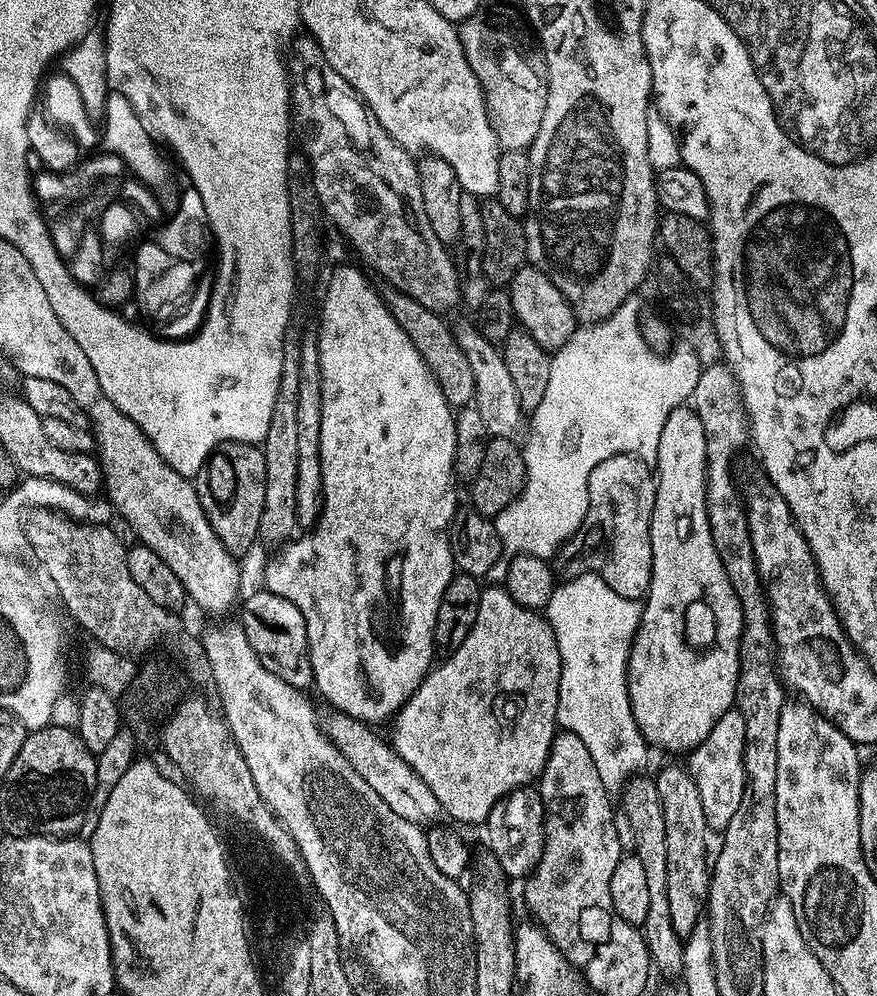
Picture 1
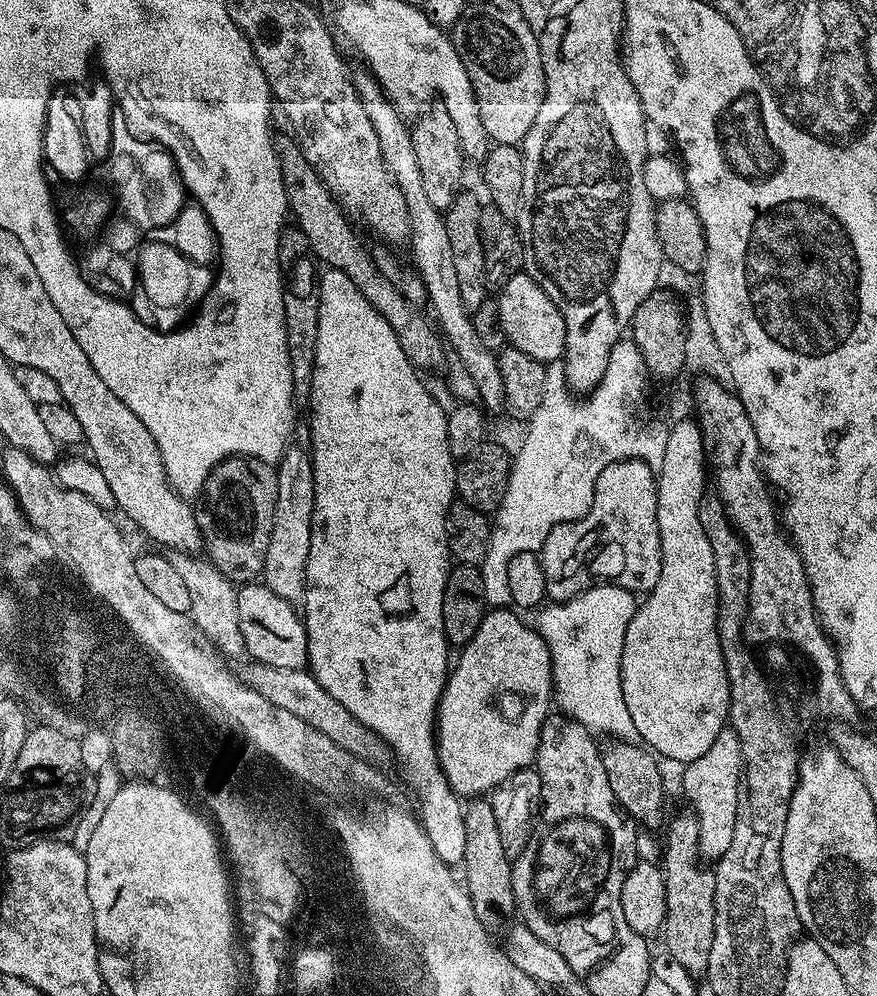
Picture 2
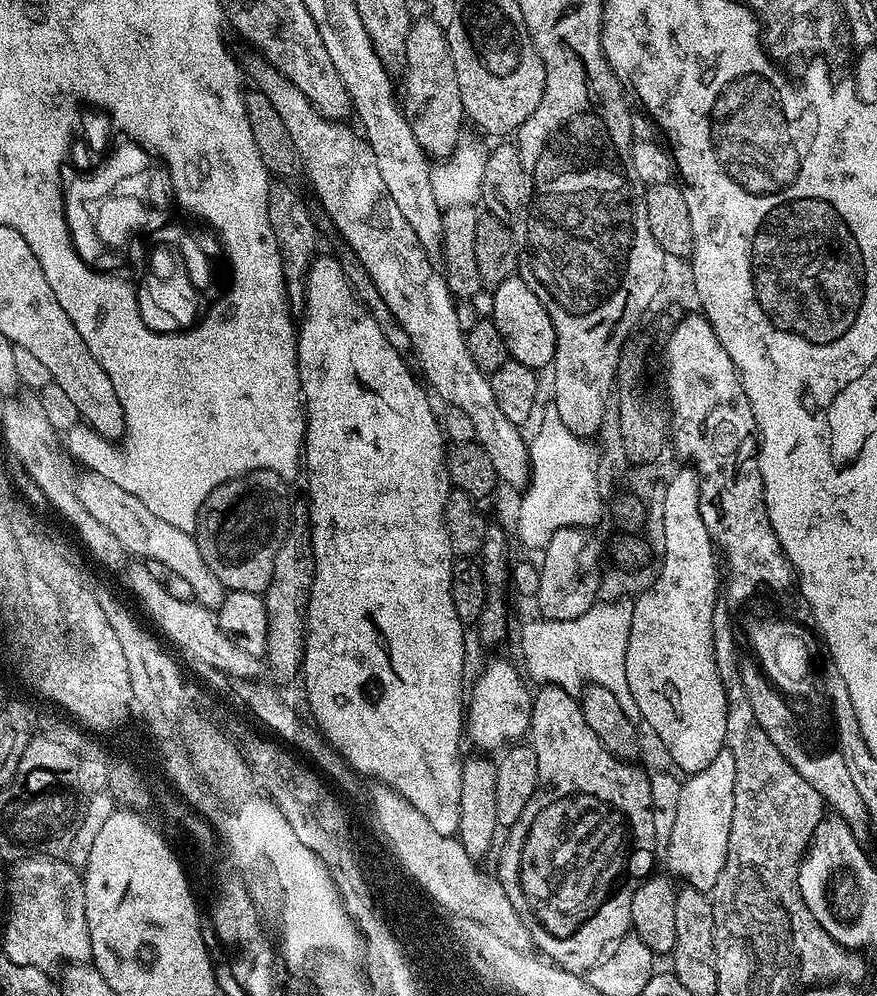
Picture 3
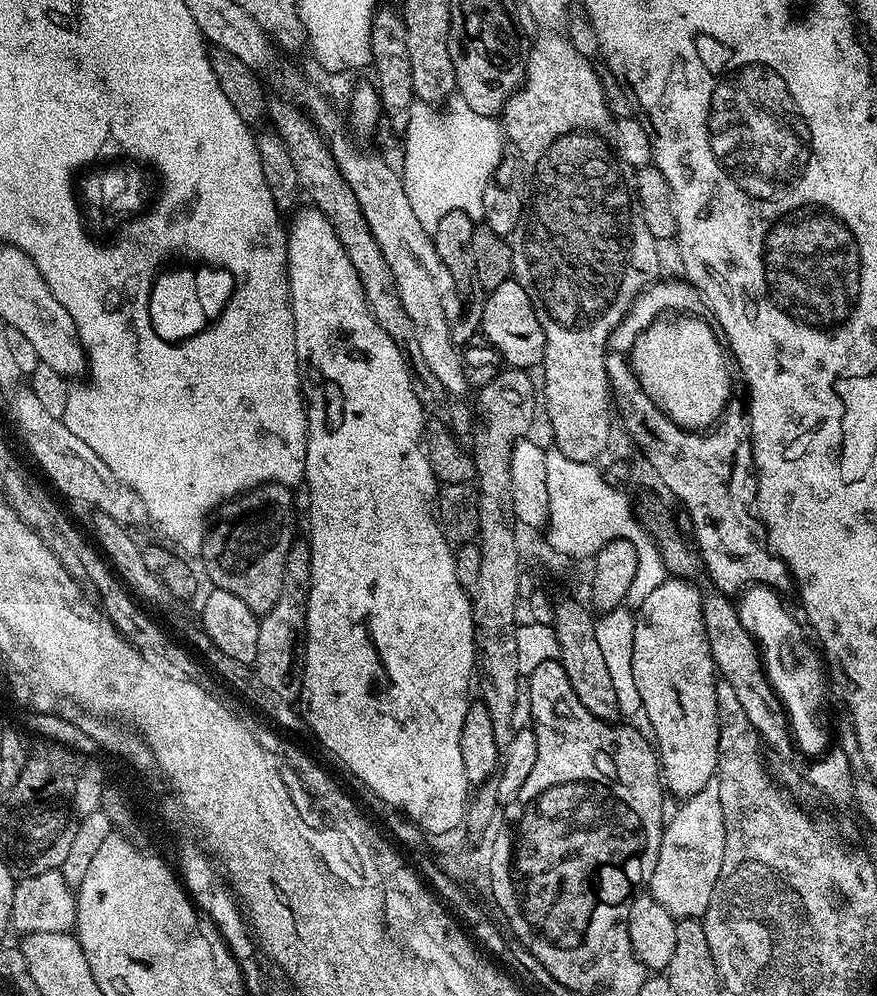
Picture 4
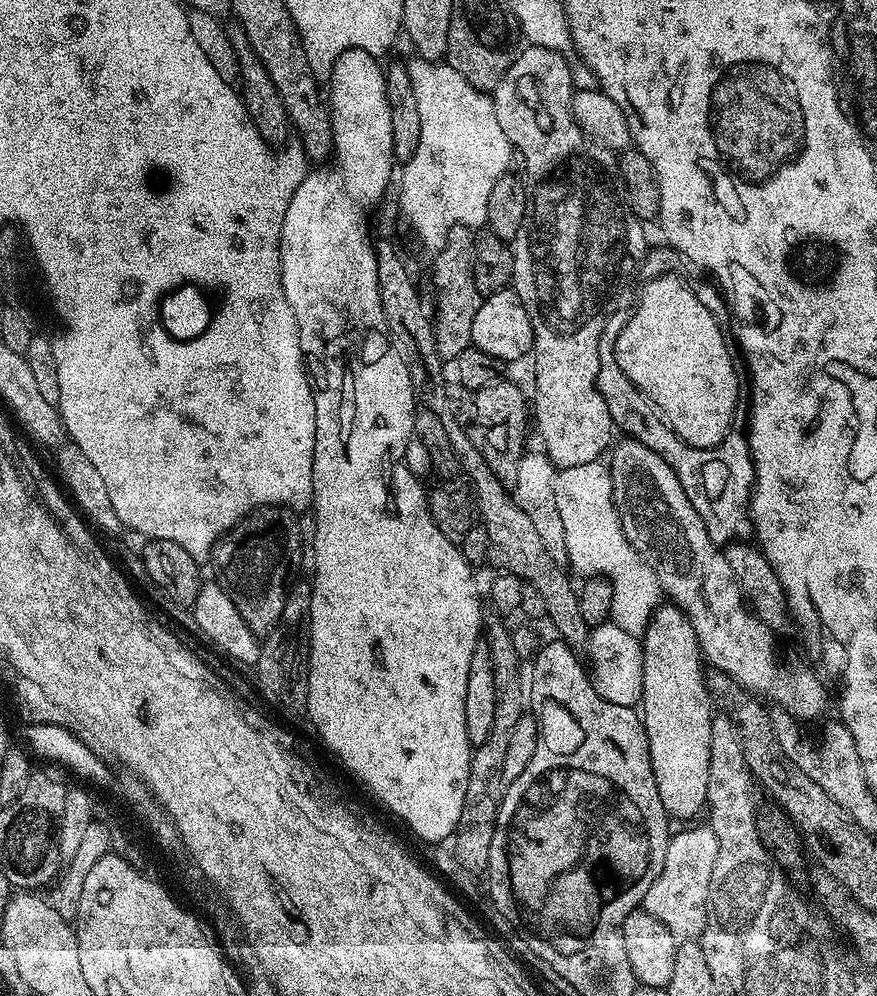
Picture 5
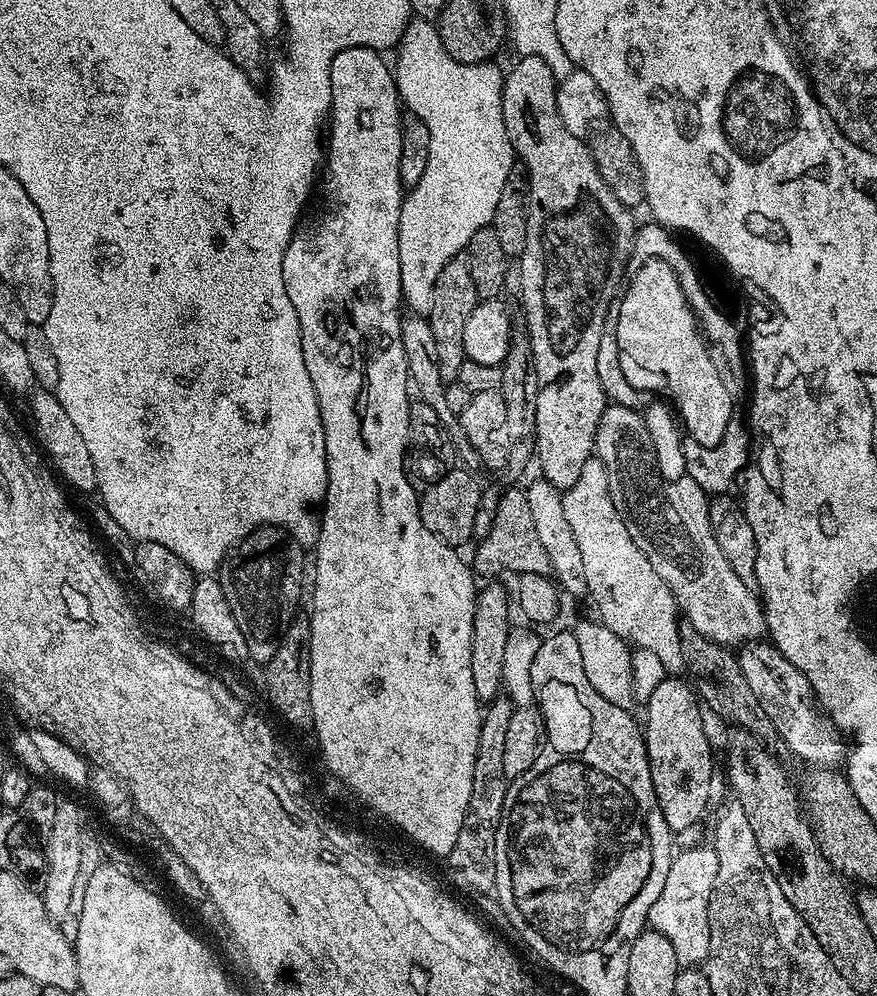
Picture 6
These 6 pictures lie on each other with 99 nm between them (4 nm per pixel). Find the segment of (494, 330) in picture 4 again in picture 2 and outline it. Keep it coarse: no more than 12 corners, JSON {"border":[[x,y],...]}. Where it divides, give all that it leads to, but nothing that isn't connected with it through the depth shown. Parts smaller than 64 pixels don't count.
{"border":[[527,272],[499,289],[505,341],[530,358],[563,357],[566,322]]}

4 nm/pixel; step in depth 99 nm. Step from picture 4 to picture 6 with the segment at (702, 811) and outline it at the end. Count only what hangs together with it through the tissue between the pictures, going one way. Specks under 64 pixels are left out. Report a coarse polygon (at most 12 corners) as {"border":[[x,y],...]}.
{"border":[[715,847],[672,858],[650,906],[651,931],[681,966],[710,950],[708,907],[718,878]]}

